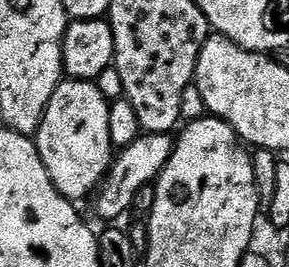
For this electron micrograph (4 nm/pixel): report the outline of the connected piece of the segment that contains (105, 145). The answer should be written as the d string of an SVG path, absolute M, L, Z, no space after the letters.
M63 79L58 89L52 94L48 106L42 115L42 121L36 133L38 153L54 183L54 189L71 202L78 202L81 196L86 196L101 185L110 171L112 163L112 145L108 134L108 114L110 104L100 94L97 83L88 80Z

